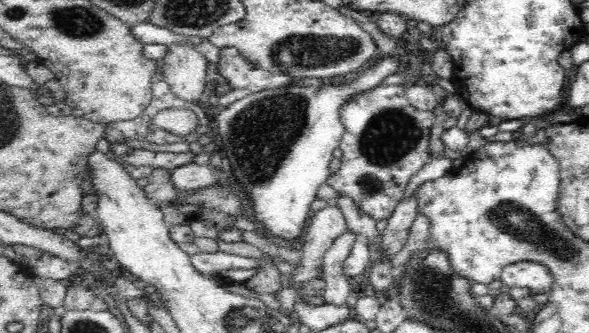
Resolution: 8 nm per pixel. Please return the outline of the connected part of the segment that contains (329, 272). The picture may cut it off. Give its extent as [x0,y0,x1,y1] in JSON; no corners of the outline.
[321,230,357,306]

